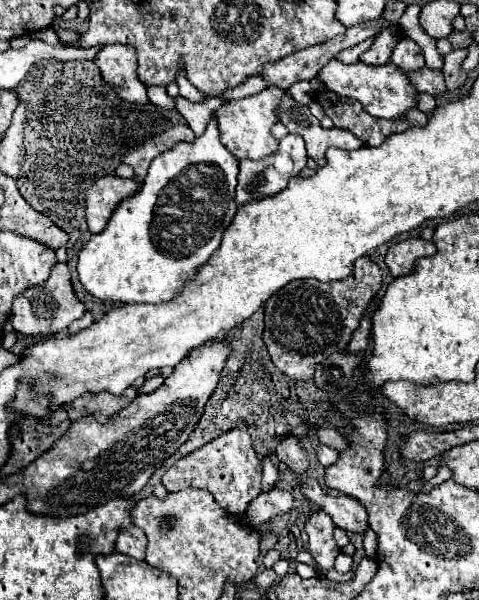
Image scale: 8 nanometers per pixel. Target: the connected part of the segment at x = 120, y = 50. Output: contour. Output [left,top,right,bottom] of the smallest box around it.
[93,44,147,104]

